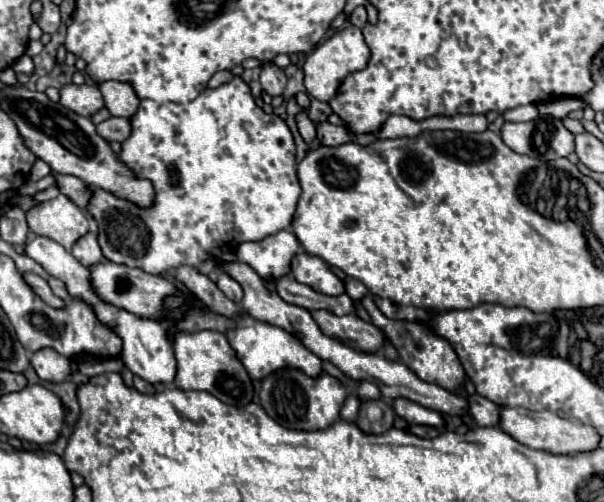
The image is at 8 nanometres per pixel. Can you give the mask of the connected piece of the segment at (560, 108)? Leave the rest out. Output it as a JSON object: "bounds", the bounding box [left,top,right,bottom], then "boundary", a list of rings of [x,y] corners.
{"bounds":[538,98,586,118],"boundary":[[[564,98],[564,100],[558,100],[558,102],[544,102],[544,104],[538,104],[538,110],[540,114],[546,114],[546,116],[554,116],[554,118],[564,118],[570,110],[578,110],[578,108],[584,108],[586,104],[582,100],[574,100],[574,98]]]}

